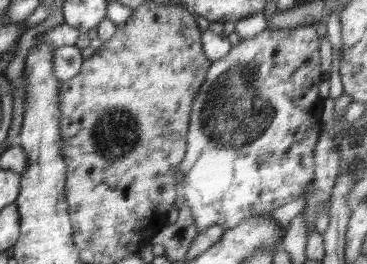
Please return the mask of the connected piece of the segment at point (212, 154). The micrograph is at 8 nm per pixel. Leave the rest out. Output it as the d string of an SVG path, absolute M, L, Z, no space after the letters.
M300 25L286 29L268 27L252 38L241 39L238 44L230 47L230 51L224 57L211 61L208 71L206 71L206 79L200 85L200 89L198 89L198 93L196 93L192 103L186 154L180 165L178 165L178 169L176 169L178 189L185 198L184 205L188 206L193 215L197 234L211 226L220 226L224 230L232 229L248 218L262 217L288 204L288 202L300 198L300 195L305 192L304 188L313 180L313 172L316 168L313 155L314 148L324 128L322 108L324 108L325 98L320 97L320 92L318 91L318 85L323 81L322 70L320 69L320 43L321 41L314 25Z

